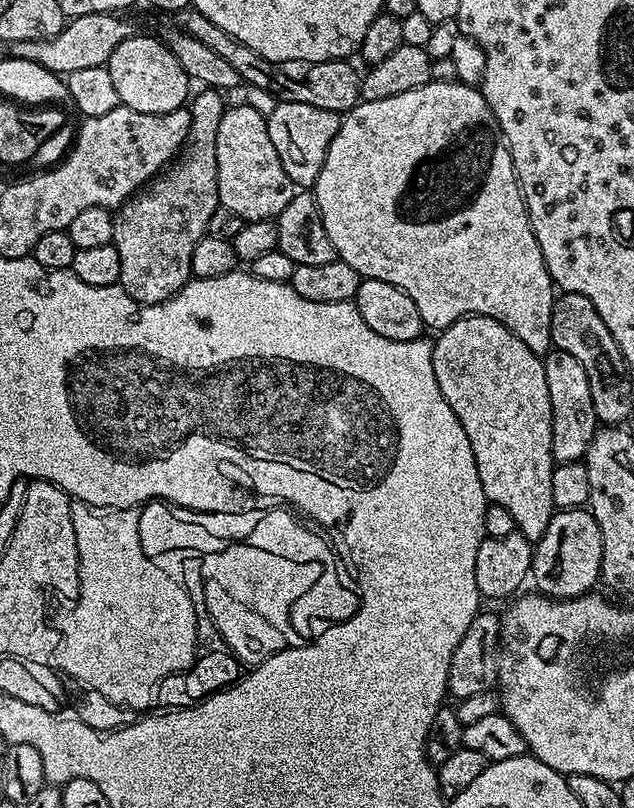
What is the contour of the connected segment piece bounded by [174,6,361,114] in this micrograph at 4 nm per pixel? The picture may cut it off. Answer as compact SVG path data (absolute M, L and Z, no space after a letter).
M191 6L175 13L174 24L181 32L198 38L198 42L203 42L205 46L210 46L210 50L214 50L214 54L219 54L225 62L230 62L230 66L238 70L244 84L262 86L262 90L270 90L270 94L274 94L277 101L306 102L306 106L318 106L321 110L341 114L347 114L351 108L361 103L361 73L356 72L355 66L348 64L352 62L347 59L323 60L317 64L306 64L303 60L287 60L286 62L267 60L262 58L262 54L250 50L250 46L238 42L238 38L226 34L226 30L214 26L210 18L206 18L198 9Z

